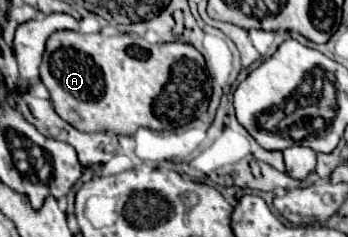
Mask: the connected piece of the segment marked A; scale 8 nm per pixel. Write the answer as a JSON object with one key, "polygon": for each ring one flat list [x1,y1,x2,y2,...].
{"polygon":[[58,31,54,33,48,43,46,43,46,51,44,51,44,59,40,65,40,79,46,85,46,89,50,91,50,101,54,105,54,111,66,121,70,123,74,129,84,131,84,133,92,133,92,131,110,131,110,133,118,133,118,135,132,135,136,133,138,127,148,127,148,129,174,129,174,127,182,127,192,123,194,119,198,119,202,113,206,113,208,103,210,103,210,95,212,95,212,79,206,71,206,63,200,51,196,51,192,45,188,43,164,43,164,45,152,45,142,37,124,37,126,33,122,33,120,37,104,37,104,35,84,35,78,31]]}

